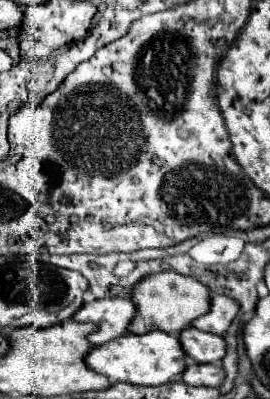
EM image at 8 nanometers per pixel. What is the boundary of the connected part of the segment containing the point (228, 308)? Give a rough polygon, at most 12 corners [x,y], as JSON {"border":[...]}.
{"border":[[213,296],[211,310],[193,322],[195,328],[223,336],[239,304]]}

